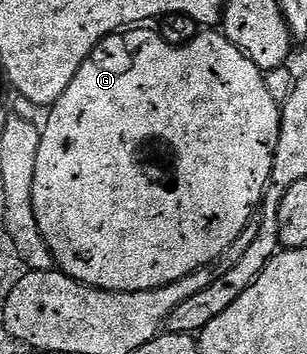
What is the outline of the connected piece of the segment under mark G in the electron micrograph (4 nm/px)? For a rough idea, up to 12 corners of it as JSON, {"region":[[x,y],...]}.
{"region":[[216,29],[107,35],[42,123],[53,264],[145,291],[257,214],[282,107]]}

